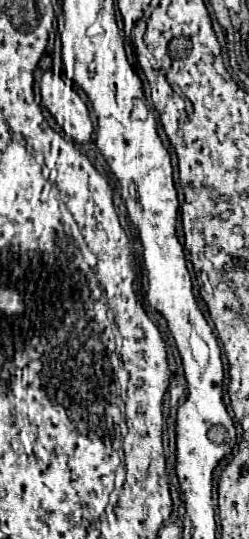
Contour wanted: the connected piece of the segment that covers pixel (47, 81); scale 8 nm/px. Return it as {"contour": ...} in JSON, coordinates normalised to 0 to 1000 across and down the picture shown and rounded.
{"contour":[[[225,63],[217,89],[209,95],[209,124],[189,130],[157,154],[169,195],[181,197],[205,215],[229,223],[229,230],[253,237],[261,252],[333,267],[333,263],[357,263],[357,256],[369,254],[378,245],[378,232],[357,215],[357,204],[349,193],[317,182],[297,154],[277,145],[249,147],[249,108],[245,108],[245,71],[241,63]]]}

